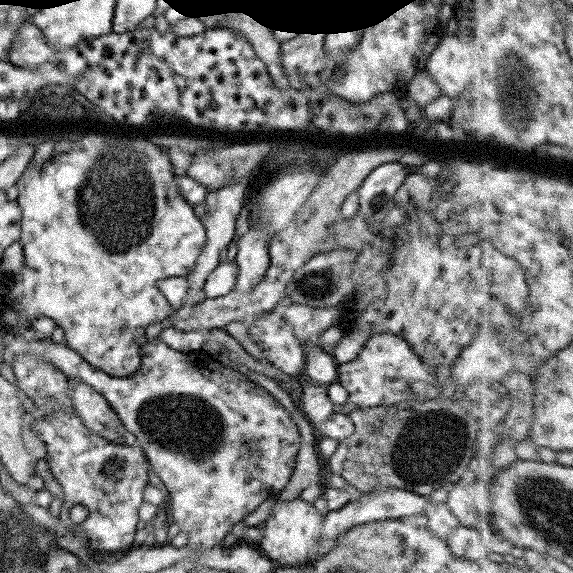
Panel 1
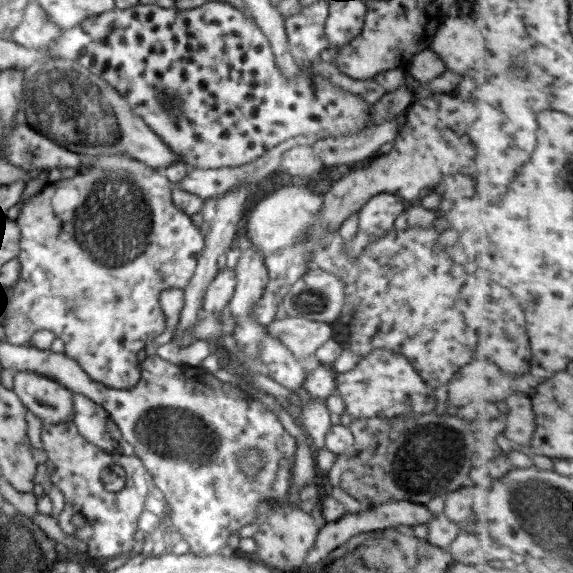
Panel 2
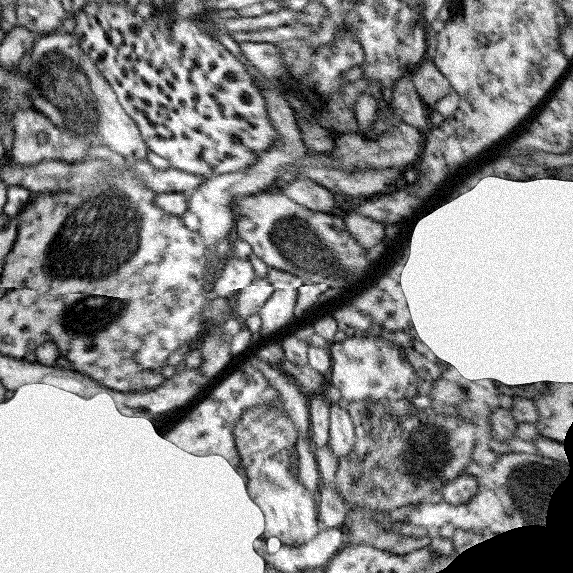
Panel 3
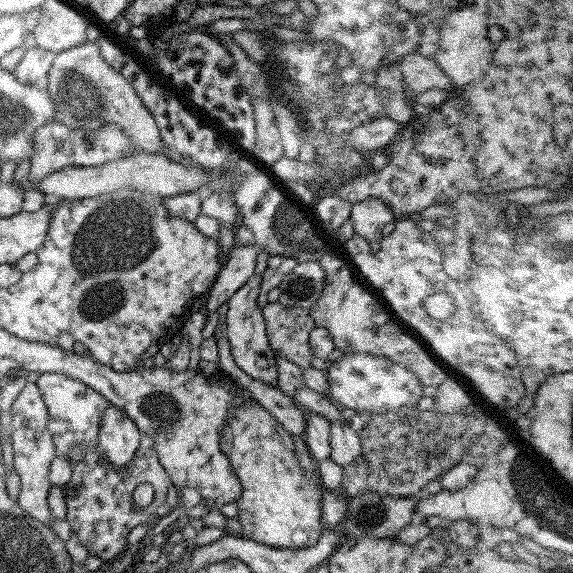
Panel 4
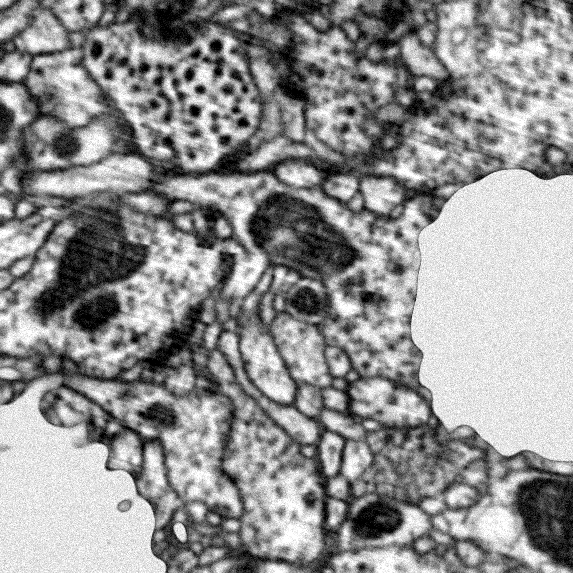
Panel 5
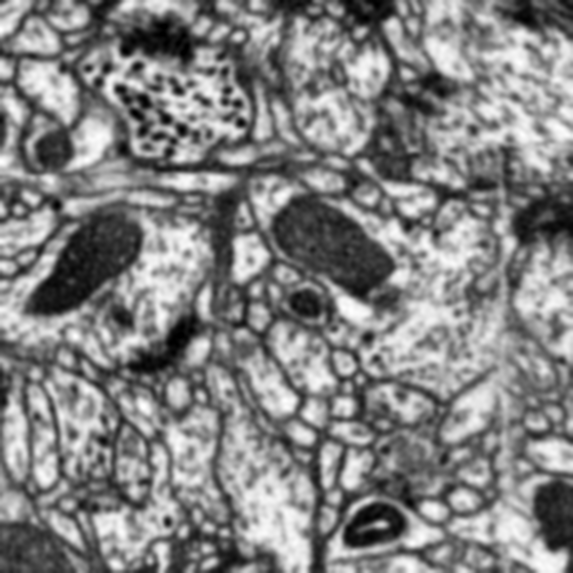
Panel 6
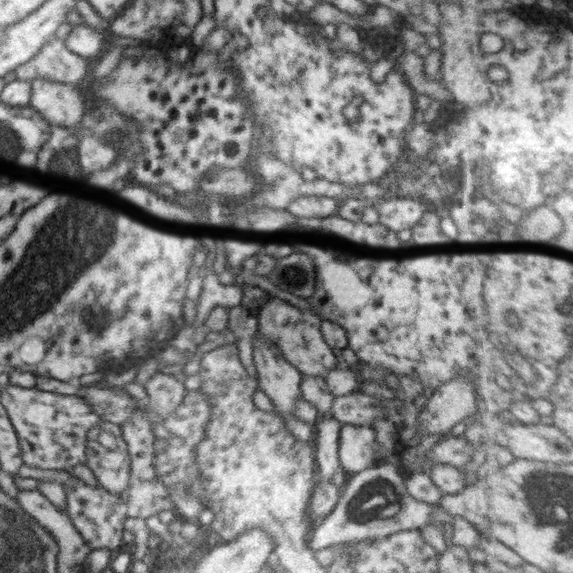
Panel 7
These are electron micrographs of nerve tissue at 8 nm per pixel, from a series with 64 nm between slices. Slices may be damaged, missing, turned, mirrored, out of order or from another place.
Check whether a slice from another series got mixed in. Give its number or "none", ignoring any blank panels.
none

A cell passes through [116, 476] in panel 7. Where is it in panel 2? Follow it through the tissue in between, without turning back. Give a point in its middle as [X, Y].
[94, 423]

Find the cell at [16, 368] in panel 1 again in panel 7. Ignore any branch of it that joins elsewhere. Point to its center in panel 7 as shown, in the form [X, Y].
[50, 425]

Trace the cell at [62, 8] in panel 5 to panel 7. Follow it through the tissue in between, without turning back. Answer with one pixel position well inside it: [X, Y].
[88, 44]

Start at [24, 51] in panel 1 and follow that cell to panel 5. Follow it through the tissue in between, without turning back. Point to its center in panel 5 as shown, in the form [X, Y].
[44, 36]

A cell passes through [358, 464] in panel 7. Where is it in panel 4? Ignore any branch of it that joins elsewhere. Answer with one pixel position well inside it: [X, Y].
[346, 445]

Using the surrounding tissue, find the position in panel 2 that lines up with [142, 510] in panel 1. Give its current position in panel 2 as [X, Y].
[141, 519]

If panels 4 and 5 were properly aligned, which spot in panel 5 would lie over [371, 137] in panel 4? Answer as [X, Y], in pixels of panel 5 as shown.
[376, 117]

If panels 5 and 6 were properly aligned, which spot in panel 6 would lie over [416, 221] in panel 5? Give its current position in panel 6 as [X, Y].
[447, 226]

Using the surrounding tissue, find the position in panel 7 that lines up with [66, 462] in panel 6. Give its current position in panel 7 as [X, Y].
[30, 452]

